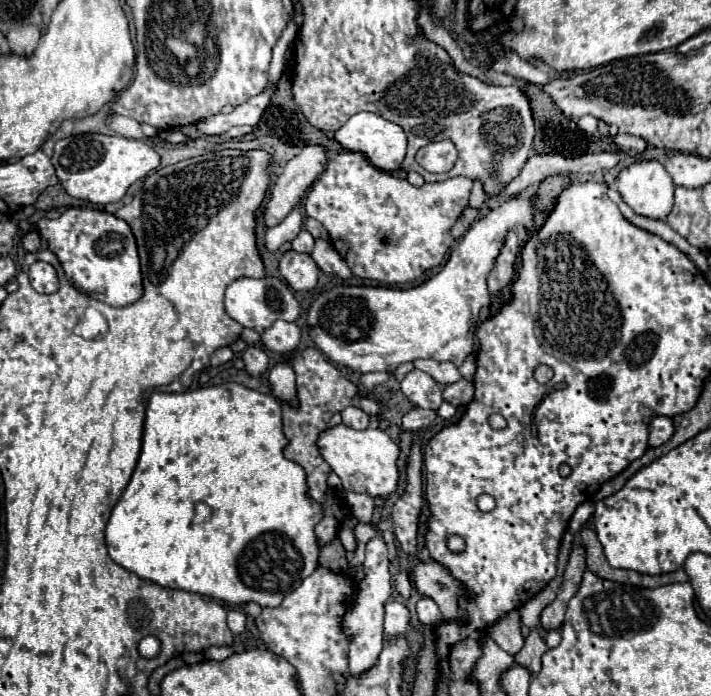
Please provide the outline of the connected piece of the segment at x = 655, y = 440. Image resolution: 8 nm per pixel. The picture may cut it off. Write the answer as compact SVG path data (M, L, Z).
M655 417L649 425L649 447L663 445L673 435L673 429L671 417Z

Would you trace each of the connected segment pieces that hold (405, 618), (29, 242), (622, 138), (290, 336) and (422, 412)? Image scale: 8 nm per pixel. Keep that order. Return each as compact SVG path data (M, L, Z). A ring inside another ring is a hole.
M387 601L385 603L385 623L383 629L387 635L403 635L413 629L411 625L411 613L409 609L399 601Z
M27 233L27 235L23 237L23 249L25 249L27 253L37 253L39 247L41 247L41 243L39 243L39 233Z
M617 135L613 141L615 141L623 151L633 151L633 153L641 153L641 151L645 151L645 149L649 147L643 137L635 137L635 135Z
M275 321L261 335L261 345L271 353L289 353L299 345L299 327L295 323Z
M413 407L409 413L403 415L403 429L407 431L417 431L417 429L425 429L429 423L433 423L437 417L435 409L421 409L421 407Z

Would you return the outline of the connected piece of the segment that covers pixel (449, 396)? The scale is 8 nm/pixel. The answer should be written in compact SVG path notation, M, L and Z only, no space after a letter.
M459 379L457 383L453 385L447 385L443 389L443 401L455 405L455 407L467 405L475 395L475 387L471 381L465 381L465 379Z

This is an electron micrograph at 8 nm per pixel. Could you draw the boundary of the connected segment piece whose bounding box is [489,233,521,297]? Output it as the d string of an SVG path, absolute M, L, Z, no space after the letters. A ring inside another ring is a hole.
M509 233L499 257L497 257L497 265L493 269L493 273L489 275L489 291L491 295L499 297L503 295L515 273L517 273L517 261L519 261L519 253L521 253L521 247L519 247L519 241L517 241L517 235L515 233Z

